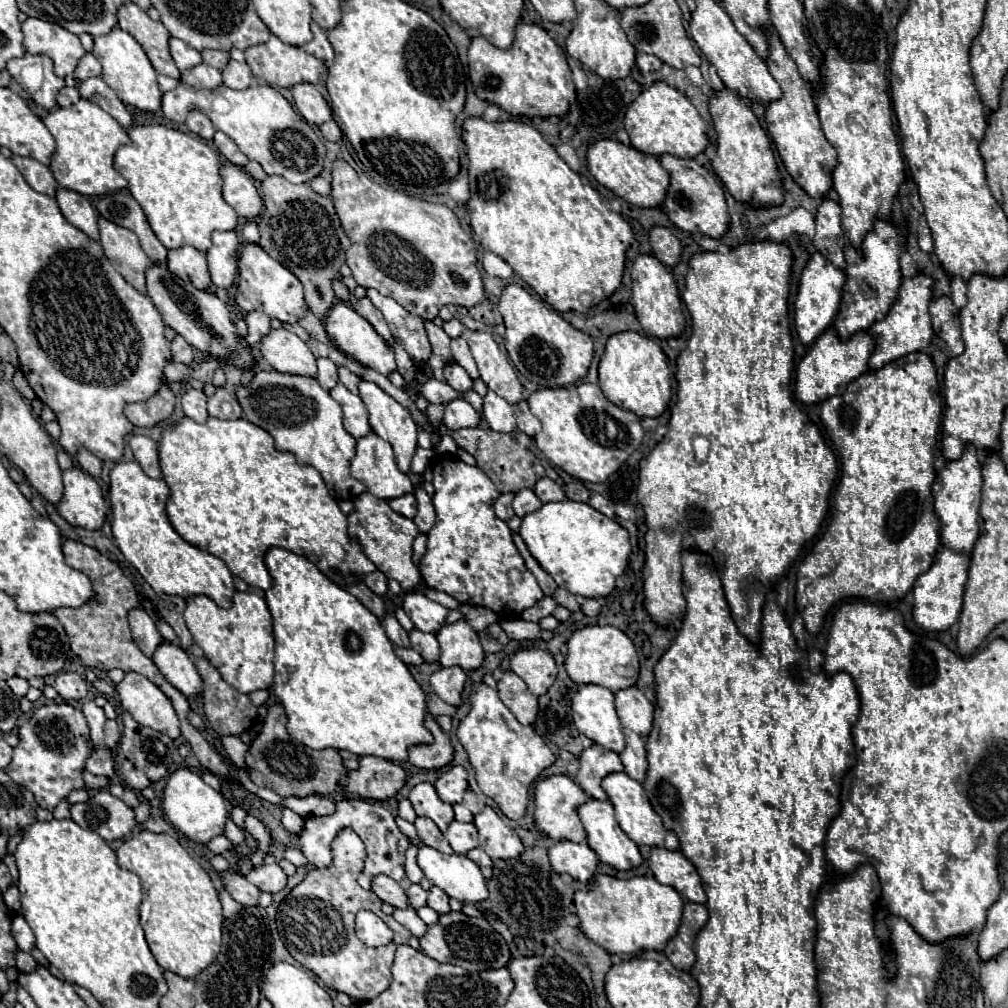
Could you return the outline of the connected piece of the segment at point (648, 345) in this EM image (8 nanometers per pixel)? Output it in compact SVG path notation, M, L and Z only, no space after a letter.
M620 332L608 338L604 356L598 366L600 388L610 402L636 416L660 416L672 398L670 370L666 354L648 336L638 332Z

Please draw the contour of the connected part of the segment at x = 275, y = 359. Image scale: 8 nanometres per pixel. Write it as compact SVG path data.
M286 328L270 330L260 342L260 352L266 364L282 374L316 376L316 358L294 332Z

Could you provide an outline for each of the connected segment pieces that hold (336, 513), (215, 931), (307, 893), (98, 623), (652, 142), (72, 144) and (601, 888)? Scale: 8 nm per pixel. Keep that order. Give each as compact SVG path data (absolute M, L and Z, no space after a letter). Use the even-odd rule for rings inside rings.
M182 418L178 424L162 432L158 456L162 480L170 488L166 514L172 528L188 544L220 558L228 570L242 578L248 586L262 588L264 592L271 588L272 578L264 566L264 554L270 546L298 552L314 562L338 586L348 586L350 582L356 582L364 574L376 570L376 566L362 554L360 546L348 536L346 516L330 496L320 472L312 466L298 464L290 452L278 452L272 436L246 418L208 418L206 424Z
M138 832L118 850L118 866L140 876L146 894L139 906L140 923L152 956L162 970L194 978L214 962L222 942L222 904L210 876L168 834Z
M352 828L340 830L332 840L332 864L322 870L312 868L306 878L280 902L276 914L280 940L294 956L294 960L314 972L326 986L348 994L354 1002L372 1000L390 986L394 950L398 944L408 944L412 938L408 928L382 912L382 900L372 890L364 890L356 882L364 868L364 860L366 848L360 836ZM362 908L380 916L394 930L394 940L388 946L368 948L358 940L354 932L354 916Z
M64 540L62 544L62 552L64 552L64 558L66 558L66 564L76 568L76 570L82 570L90 580L92 580L92 588L94 588L94 596L90 600L86 600L80 608L58 608L54 610L54 616L62 622L68 638L70 638L70 648L74 654L80 656L80 660L86 664L86 666L92 666L92 668L100 668L100 670L110 670L110 668L120 668L124 672L138 672L146 678L150 678L172 702L174 702L174 710L180 718L180 728L182 728L182 736L190 742L192 746L192 752L194 756L198 758L198 762L208 768L212 774L220 776L220 778L228 778L230 776L230 770L228 766L224 764L222 756L206 742L204 734L200 730L196 730L194 726L190 726L190 722L186 722L186 714L190 712L190 706L188 706L188 700L182 692L178 692L164 676L162 672L156 668L156 664L146 658L140 648L134 644L132 640L132 634L130 634L130 628L128 628L128 620L126 620L126 614L128 610L132 608L138 608L140 602L138 602L138 596L136 596L136 588L134 584L122 574L120 566L114 564L108 556L100 554L96 548L90 548L82 542L76 542L76 540Z
M654 82L628 106L624 126L630 136L630 144L636 150L656 158L662 154L672 154L676 158L694 158L708 146L706 122L700 118L696 106L684 94L664 82Z
M78 100L68 108L58 108L44 118L46 128L56 140L56 150L50 160L50 170L60 188L74 190L84 196L104 196L114 190L122 190L128 182L114 170L112 160L118 146L130 142L128 132L110 118L98 104L90 100Z
M596 874L586 892L574 894L576 916L588 940L602 946L606 952L630 960L630 956L644 950L664 950L666 942L674 938L682 918L684 900L670 886L662 886L652 876L636 876L620 880L606 874Z

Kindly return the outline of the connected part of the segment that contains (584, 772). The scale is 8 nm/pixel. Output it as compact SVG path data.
M592 744L580 754L580 768L574 776L578 786L594 800L608 800L606 792L600 788L600 780L612 772L622 772L624 766L618 758L618 754Z

